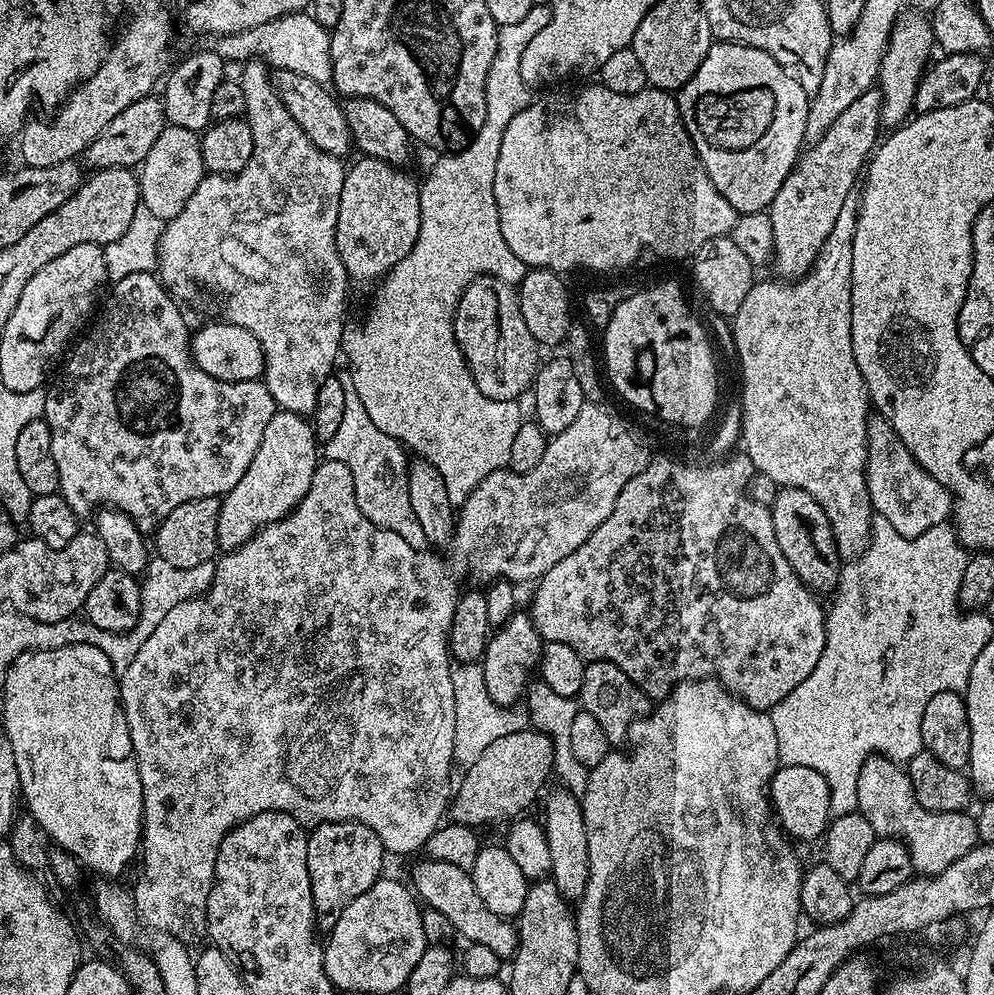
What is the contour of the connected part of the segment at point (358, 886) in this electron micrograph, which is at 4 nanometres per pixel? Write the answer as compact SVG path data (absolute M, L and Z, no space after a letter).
M343 820L333 824L317 824L311 829L306 866L310 870L312 901L316 903L316 918L321 929L332 929L342 910L346 910L358 894L366 894L366 890L381 879L384 859L386 853L382 842L370 826L358 824L355 820Z

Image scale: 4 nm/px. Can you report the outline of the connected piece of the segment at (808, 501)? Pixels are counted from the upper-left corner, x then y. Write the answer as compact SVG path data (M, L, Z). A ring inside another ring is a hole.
M781 488L778 498L772 503L772 521L774 522L774 538L778 538L778 546L782 554L786 554L786 562L798 574L802 583L808 585L817 594L835 593L840 583L841 565L836 565L838 553L836 541L832 539L830 517L810 494L797 488Z

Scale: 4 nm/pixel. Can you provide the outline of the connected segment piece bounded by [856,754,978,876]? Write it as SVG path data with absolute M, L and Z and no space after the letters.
M879 754L869 756L858 774L857 809L870 822L877 837L902 840L908 847L917 873L936 876L952 862L958 862L978 843L976 821L959 812L931 812L914 798L914 786L907 771L897 761Z

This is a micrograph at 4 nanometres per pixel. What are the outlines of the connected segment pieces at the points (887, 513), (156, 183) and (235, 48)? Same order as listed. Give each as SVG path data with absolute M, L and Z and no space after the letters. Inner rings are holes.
M869 451L866 475L873 513L886 518L886 522L890 522L898 534L921 536L930 530L930 526L945 523L953 515L951 494L909 452Z
M168 124L162 134L158 134L154 146L150 146L150 154L146 154L143 164L138 168L143 211L165 222L172 220L182 214L186 202L190 202L190 194L198 190L198 182L202 182L205 175L200 136L182 126Z
M292 13L276 20L238 31L232 35L217 37L214 50L226 62L244 64L252 59L260 59L269 67L293 70L305 74L322 85L329 85L333 76L333 58L330 54L331 35L327 29L318 25L311 13Z

